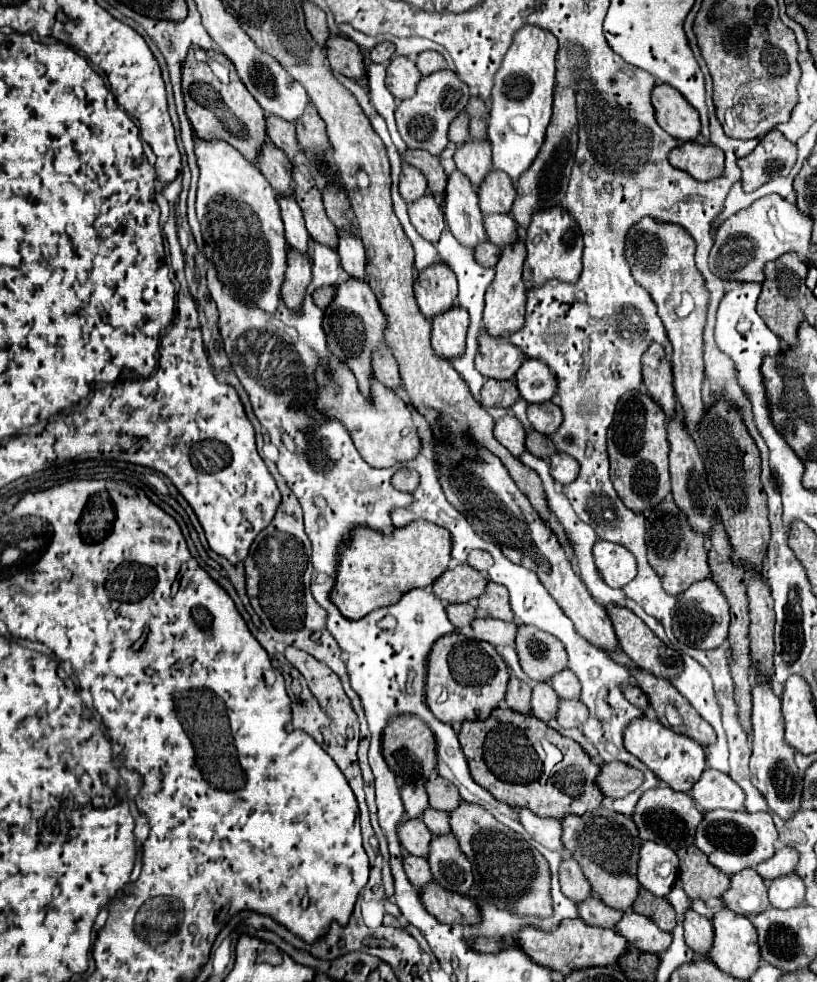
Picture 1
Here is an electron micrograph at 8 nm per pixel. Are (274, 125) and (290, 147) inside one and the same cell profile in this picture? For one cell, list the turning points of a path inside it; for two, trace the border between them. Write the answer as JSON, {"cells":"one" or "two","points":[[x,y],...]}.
{"cells":"one","points":[[284,136]]}

